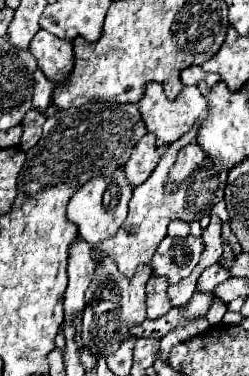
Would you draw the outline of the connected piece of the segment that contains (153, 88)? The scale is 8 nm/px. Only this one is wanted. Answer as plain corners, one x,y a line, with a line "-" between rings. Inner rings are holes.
150,82
150,84
146,84
144,96
138,102
138,110
142,114
142,120
144,120
146,128
156,134
156,144
158,146
168,146
174,140
182,138
196,122
202,124
202,118
206,118
206,100
200,94
198,86
184,86
176,100
168,100
162,86
158,82

